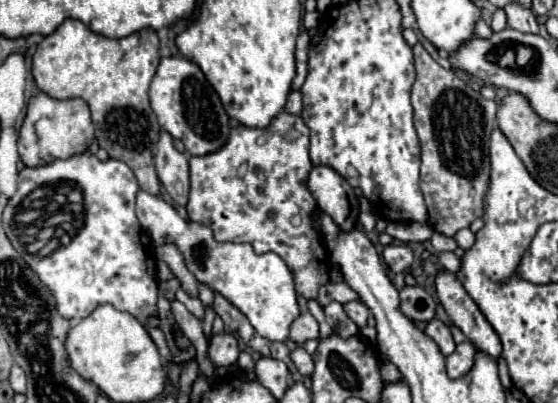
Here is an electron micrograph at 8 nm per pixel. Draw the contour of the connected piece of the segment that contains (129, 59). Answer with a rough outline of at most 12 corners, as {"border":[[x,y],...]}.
{"border":[[66,19],[32,57],[36,85],[84,99],[98,145],[158,195],[148,87],[154,29],[122,39]]}

